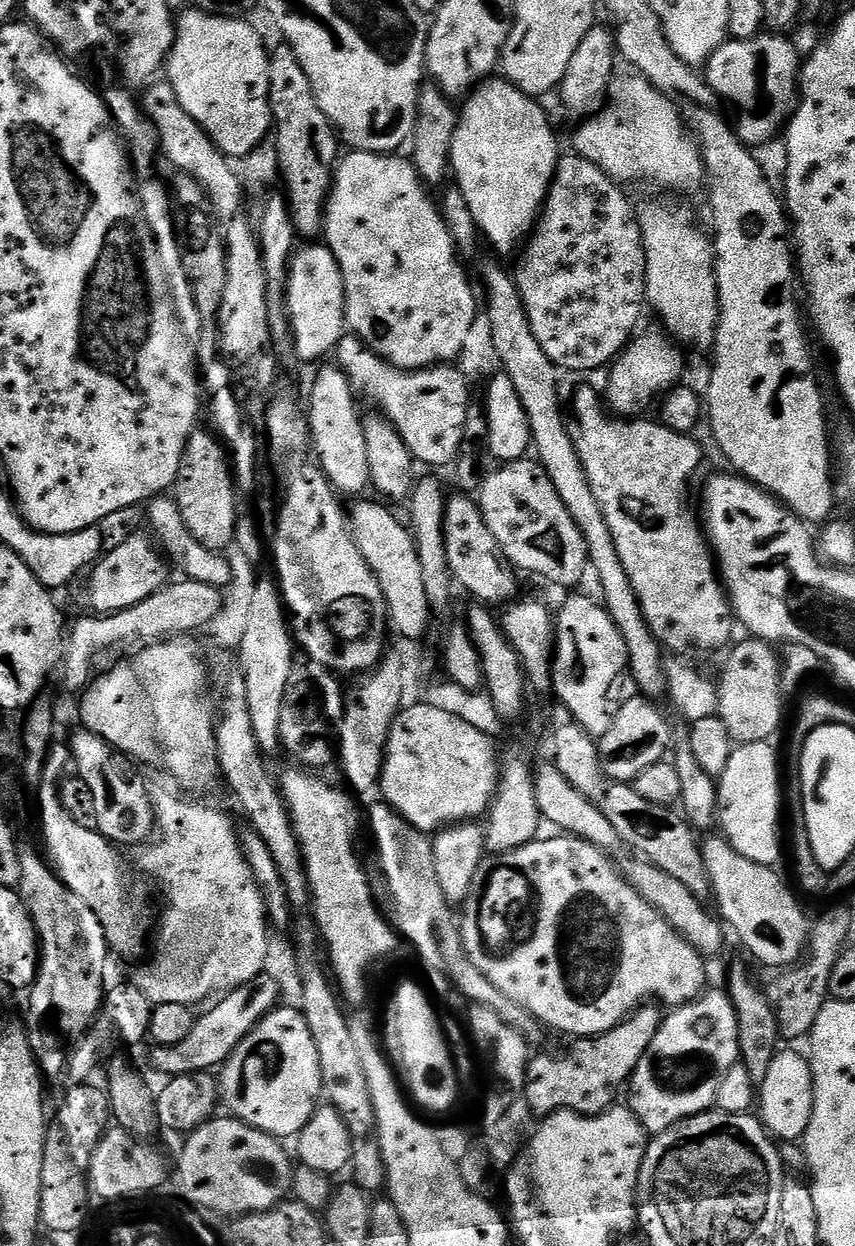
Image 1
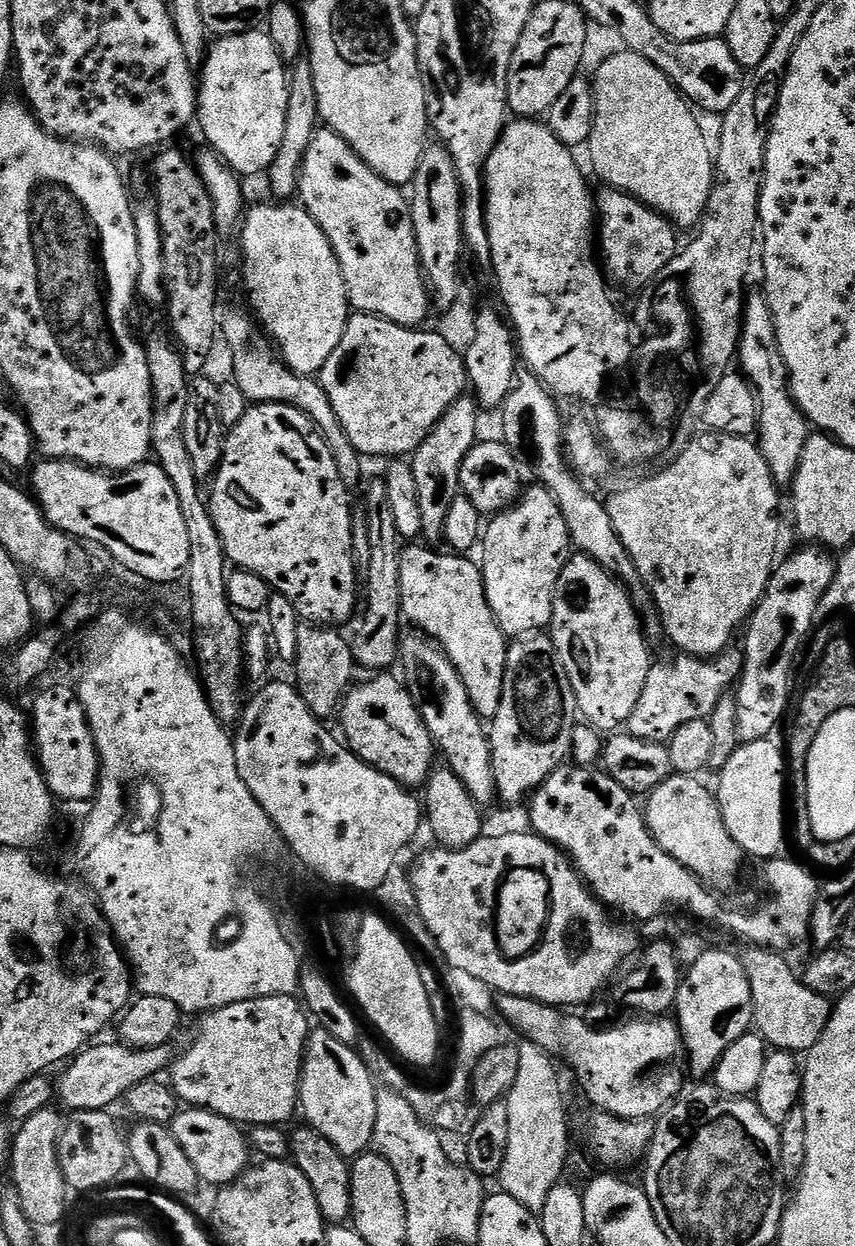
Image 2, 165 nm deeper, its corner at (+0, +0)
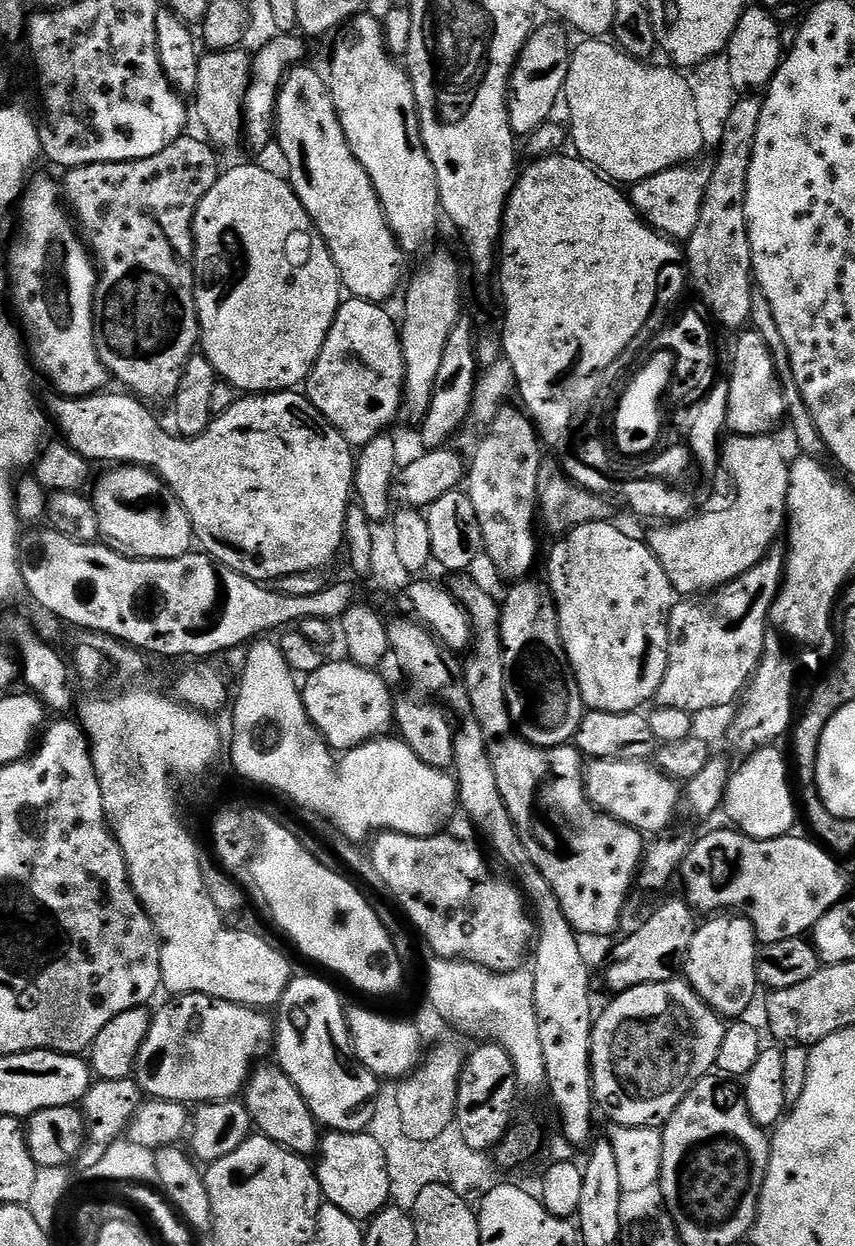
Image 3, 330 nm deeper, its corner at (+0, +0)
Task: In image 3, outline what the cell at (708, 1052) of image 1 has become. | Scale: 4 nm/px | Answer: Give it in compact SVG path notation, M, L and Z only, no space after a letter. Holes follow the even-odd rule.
M716 914L697 927L684 956L683 975L689 986L705 1000L721 1018L740 1018L758 993L756 931L748 919L739 914Z

